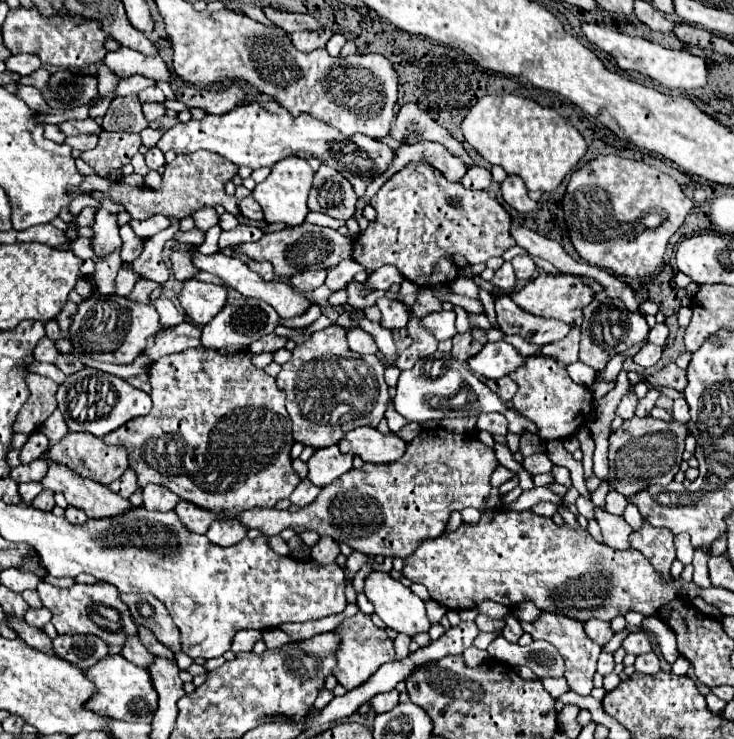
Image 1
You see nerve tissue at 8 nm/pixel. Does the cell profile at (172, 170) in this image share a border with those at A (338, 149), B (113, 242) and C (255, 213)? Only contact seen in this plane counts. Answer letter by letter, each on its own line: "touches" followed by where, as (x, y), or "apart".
A: touches (210, 151)
B: touches (115, 201)
C: touches (237, 207)

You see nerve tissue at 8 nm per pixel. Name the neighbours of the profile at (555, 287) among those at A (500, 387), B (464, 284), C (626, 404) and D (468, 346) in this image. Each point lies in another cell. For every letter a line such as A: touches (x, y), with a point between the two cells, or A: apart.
A: apart
B: apart
C: apart
D: apart

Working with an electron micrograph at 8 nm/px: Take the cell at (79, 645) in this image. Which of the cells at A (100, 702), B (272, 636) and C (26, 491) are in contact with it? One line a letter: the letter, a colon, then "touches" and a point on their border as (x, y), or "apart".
A: touches (95, 663)
B: apart
C: apart

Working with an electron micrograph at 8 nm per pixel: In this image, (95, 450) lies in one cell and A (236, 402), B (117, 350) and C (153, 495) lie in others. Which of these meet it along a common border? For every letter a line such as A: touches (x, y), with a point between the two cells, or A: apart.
A: touches (118, 445)
B: apart
C: apart

